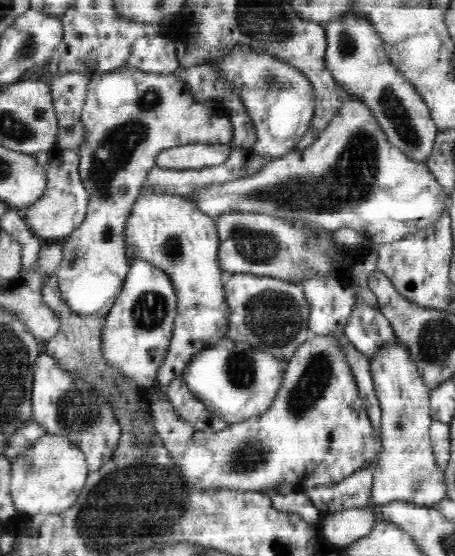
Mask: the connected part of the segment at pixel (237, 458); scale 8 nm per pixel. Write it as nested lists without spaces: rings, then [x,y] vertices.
[[[312,335],[295,350],[294,357],[287,363],[283,373],[283,383],[265,415],[228,424],[223,431],[211,434],[197,431],[194,425],[181,419],[169,399],[155,398],[152,386],[144,393],[150,404],[156,433],[169,450],[175,465],[183,472],[186,483],[197,486],[199,490],[259,492],[275,489],[281,483],[293,483],[305,489],[334,486],[367,465],[374,467],[378,453],[382,450],[380,431],[375,431],[370,423],[370,415],[367,415],[359,397],[357,382],[348,366],[347,356],[339,349],[339,342],[327,335]]]

